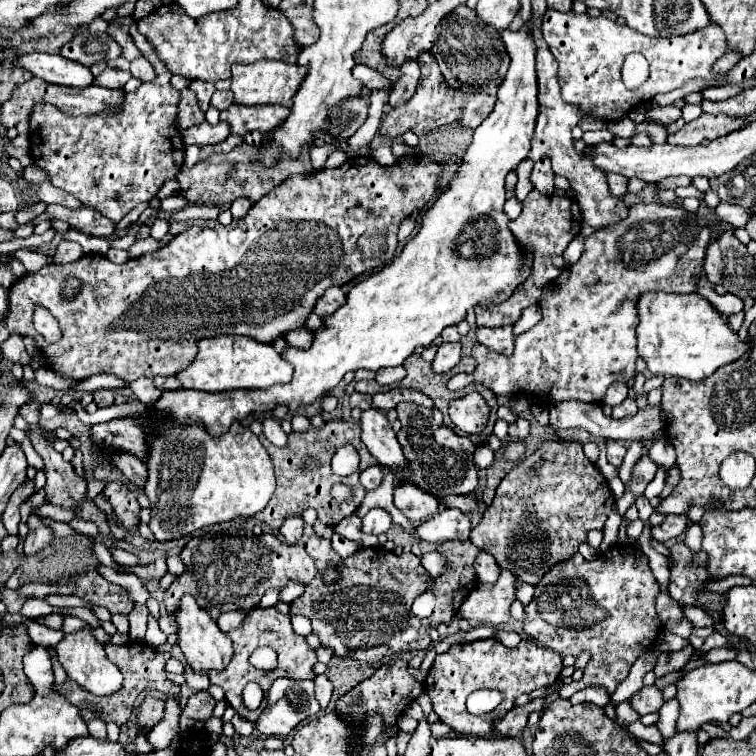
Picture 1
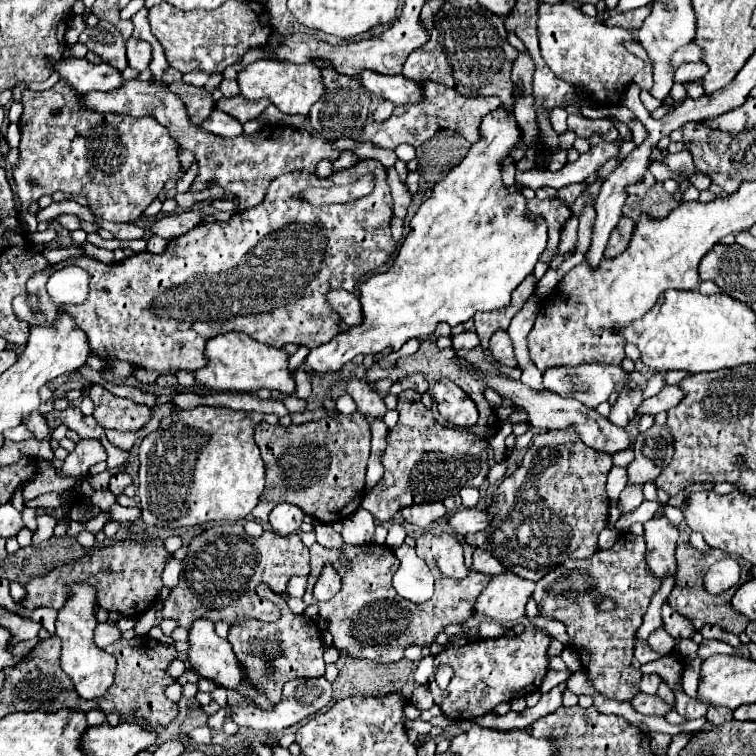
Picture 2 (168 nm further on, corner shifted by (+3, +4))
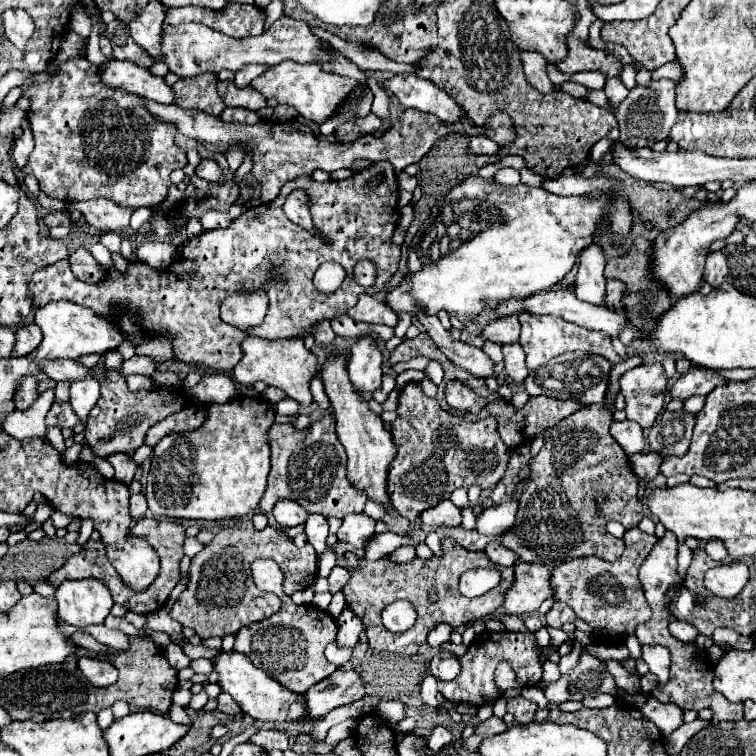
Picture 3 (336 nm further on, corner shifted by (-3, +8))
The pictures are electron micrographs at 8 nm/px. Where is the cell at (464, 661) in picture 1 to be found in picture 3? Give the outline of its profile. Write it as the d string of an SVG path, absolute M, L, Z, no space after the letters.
M484 631L476 637L482 637L482 639L474 641L468 647L466 655L460 659L460 665L462 665L460 675L452 681L438 681L438 689L448 701L472 703L472 705L480 707L486 701L496 699L500 695L500 689L494 683L494 671L496 671L496 665L500 661L508 661L512 665L520 685L534 687L542 681L542 661L540 661L540 655L536 651L536 639L534 639L532 633L510 633L510 631L492 633L492 631Z

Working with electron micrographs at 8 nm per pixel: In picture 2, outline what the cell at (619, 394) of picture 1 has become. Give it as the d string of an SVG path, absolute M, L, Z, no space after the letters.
M590 363L590 365L578 365L578 367L558 367L558 369L550 369L544 373L544 387L552 393L558 393L562 397L572 397L578 399L582 405L594 409L598 407L602 401L608 401L608 397L612 393L618 391L628 391L628 373L622 367L614 367L614 365L602 365L602 363Z

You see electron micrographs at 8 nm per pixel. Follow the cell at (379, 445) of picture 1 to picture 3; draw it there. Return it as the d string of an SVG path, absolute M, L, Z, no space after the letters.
M374 335L360 337L352 345L352 357L348 361L348 373L354 387L364 391L376 391L382 381L382 349Z

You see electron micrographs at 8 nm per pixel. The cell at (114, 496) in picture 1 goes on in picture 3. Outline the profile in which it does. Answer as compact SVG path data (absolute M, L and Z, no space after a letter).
M116 453L116 455L110 455L106 461L108 461L108 463L114 467L114 471L116 471L114 479L130 485L130 481L134 479L136 467L138 467L138 465L132 461L132 457L130 457L130 455L124 455L124 453Z

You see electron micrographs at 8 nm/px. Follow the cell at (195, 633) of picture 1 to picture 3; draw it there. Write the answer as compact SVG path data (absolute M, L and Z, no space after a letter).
M220 651L214 663L214 669L218 669L220 673L220 681L218 685L222 687L222 691L230 693L234 697L234 701L240 705L240 709L244 713L248 713L250 717L258 719L258 721L272 721L272 723L308 723L312 721L310 717L306 717L306 699L304 695L298 695L290 689L284 689L278 681L270 679L266 673L262 673L260 669L256 669L244 655L232 651Z

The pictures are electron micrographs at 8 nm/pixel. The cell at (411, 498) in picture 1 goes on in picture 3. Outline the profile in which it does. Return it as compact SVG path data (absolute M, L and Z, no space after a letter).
M442 501L440 505L424 511L420 519L424 525L432 525L432 527L460 527L462 523L460 509L452 501Z

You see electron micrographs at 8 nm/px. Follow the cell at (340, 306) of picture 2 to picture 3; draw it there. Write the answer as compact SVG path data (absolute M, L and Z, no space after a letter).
M360 295L358 303L348 311L348 315L354 321L364 321L364 323L378 323L378 325L388 325L388 327L396 327L396 313L384 303L384 301L376 301L370 295Z

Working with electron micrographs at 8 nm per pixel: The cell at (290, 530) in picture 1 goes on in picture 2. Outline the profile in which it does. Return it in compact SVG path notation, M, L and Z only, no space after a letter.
M278 503L270 513L270 525L276 533L292 535L300 533L304 511L292 503Z

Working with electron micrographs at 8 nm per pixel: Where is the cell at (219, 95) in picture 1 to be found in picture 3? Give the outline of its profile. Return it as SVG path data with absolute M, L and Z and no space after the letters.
M248 65L248 67L240 69L234 77L236 87L248 87L252 79L256 79L260 73L264 73L264 69L268 69L268 67L266 65Z

